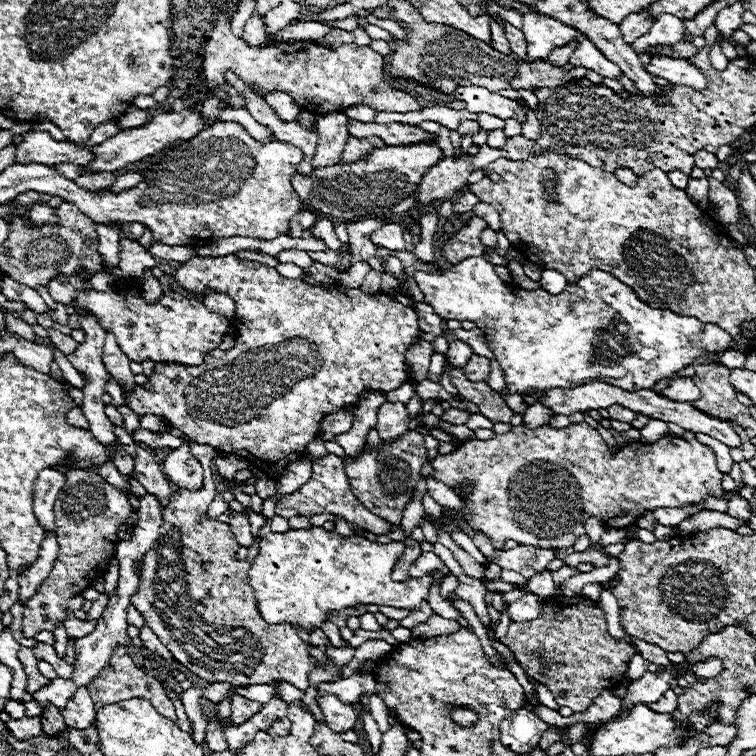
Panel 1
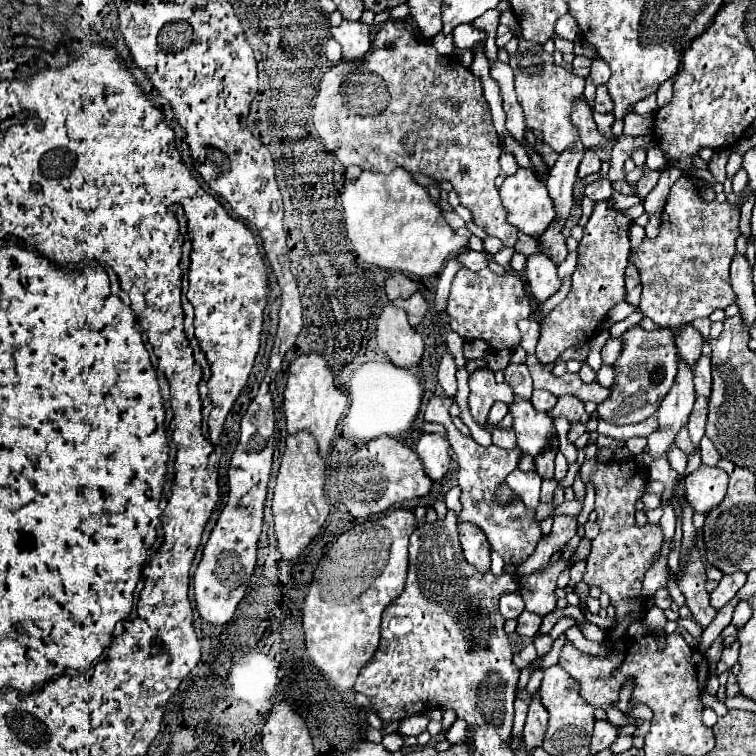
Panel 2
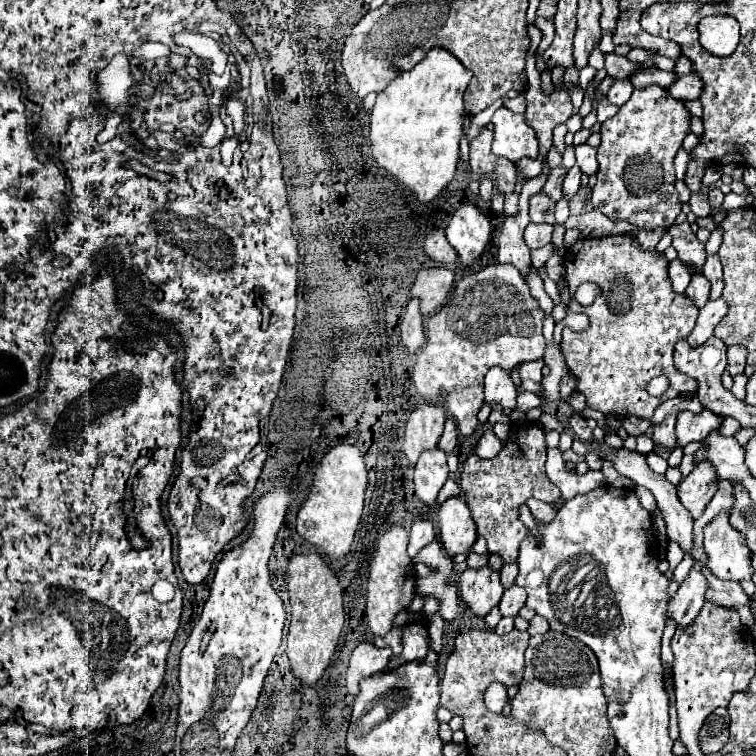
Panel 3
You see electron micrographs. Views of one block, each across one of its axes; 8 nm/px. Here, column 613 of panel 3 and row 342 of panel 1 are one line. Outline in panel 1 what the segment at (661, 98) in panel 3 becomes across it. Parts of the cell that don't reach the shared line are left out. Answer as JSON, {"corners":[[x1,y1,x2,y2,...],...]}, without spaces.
{"corners":[[72,278,68,284,52,280,48,284,48,292,56,302,62,304,68,304,76,296,76,312,88,310,96,314,102,326,106,326,108,332,114,332,120,350,136,362,150,358,154,362,178,362,184,366,200,364,204,360,204,354,218,348,230,328,228,318,208,312,202,302,184,298,178,292,166,292,158,304,148,306,142,298,142,288,136,282,122,284,118,292,84,292,82,286,84,280,78,278]]}

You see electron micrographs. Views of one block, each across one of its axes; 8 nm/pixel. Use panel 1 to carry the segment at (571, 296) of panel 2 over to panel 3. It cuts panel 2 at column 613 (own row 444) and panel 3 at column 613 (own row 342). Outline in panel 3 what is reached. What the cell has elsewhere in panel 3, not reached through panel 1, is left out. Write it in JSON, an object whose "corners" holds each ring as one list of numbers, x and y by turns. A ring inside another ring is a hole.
{"corners":[[628,234,602,236,602,238,580,238,574,246,566,250,564,256,564,280,570,292,576,292,582,282,594,282,600,288,600,294,590,306,578,304,574,298,570,302,572,312,582,312,590,318,590,324,582,332,572,332,570,328,562,330,560,350,566,358,570,372,578,378,576,390,586,396,586,404,604,414,614,414,618,418,638,416,652,418,654,410,668,398,678,394,690,394,698,390,698,382,694,378,686,378,680,374,672,362,674,342,678,338,686,338,696,322,698,308,692,306,690,298,684,294,676,294,670,286,668,278,668,260,664,256,656,256,658,250,642,250,638,240],[656,376,666,376,670,386,662,396,650,396,646,386]]}

